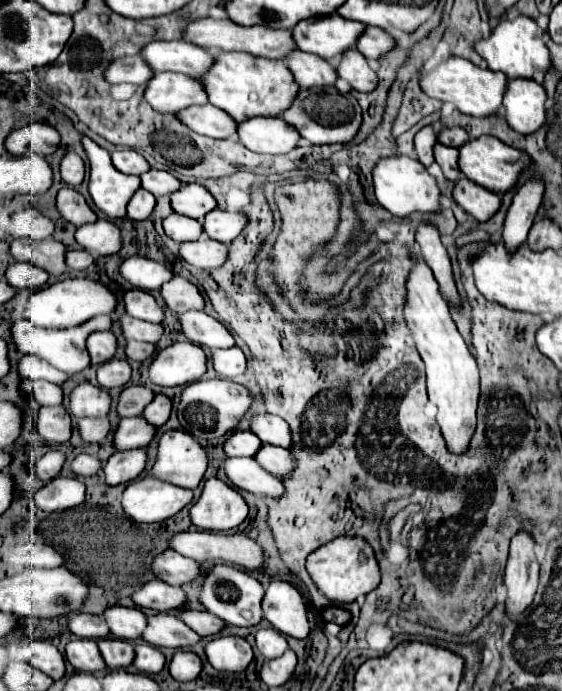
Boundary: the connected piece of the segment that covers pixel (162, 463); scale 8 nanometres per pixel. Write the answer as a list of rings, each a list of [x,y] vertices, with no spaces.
[[[166,430],[158,440],[158,454],[150,476],[192,490],[200,484],[206,466],[206,452],[196,438],[182,430]]]

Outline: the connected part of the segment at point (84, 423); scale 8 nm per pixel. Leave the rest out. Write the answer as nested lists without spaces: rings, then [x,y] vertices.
[[[80,418],[78,434],[84,442],[102,442],[108,434],[108,418]]]

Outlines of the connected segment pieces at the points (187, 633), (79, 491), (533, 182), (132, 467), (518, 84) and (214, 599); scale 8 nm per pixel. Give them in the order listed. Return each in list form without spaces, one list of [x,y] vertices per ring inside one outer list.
[[[160,612],[148,618],[146,630],[142,632],[142,640],[152,646],[166,646],[166,648],[186,648],[200,640],[200,636],[184,626],[176,616],[168,612]]]
[[[56,476],[32,494],[32,502],[38,510],[44,510],[44,512],[66,510],[84,502],[84,492],[86,488],[80,480]]]
[[[542,176],[526,178],[526,182],[516,190],[504,222],[504,234],[502,234],[504,244],[510,250],[516,250],[526,240],[528,230],[534,224],[534,216],[542,204],[542,196],[544,196]]]
[[[130,450],[130,452],[114,452],[108,462],[102,464],[102,482],[108,486],[124,484],[134,480],[146,466],[146,450]]]
[[[528,78],[508,80],[504,92],[504,118],[508,126],[520,134],[532,134],[544,122],[546,92],[542,84]]]
[[[216,564],[212,566],[212,570],[208,570],[202,576],[202,588],[198,594],[200,604],[212,612],[214,616],[218,616],[220,620],[224,620],[226,624],[232,626],[254,626],[262,620],[262,610],[260,610],[260,600],[264,594],[262,584],[250,576],[246,570],[234,566],[234,564]]]

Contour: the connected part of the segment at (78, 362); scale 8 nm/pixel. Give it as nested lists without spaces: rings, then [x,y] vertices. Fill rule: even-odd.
[[[102,314],[102,316],[94,316],[90,318],[88,322],[80,324],[80,326],[74,326],[74,328],[62,328],[62,330],[48,330],[48,328],[36,328],[32,322],[28,322],[26,318],[22,320],[16,320],[12,322],[12,328],[10,328],[10,334],[12,334],[12,340],[16,344],[16,350],[20,354],[36,354],[40,356],[42,360],[50,362],[54,368],[66,372],[66,374],[76,374],[80,372],[82,368],[86,368],[90,364],[90,358],[88,358],[88,352],[86,352],[86,336],[90,332],[96,332],[96,330],[110,330],[112,326],[112,318]]]

